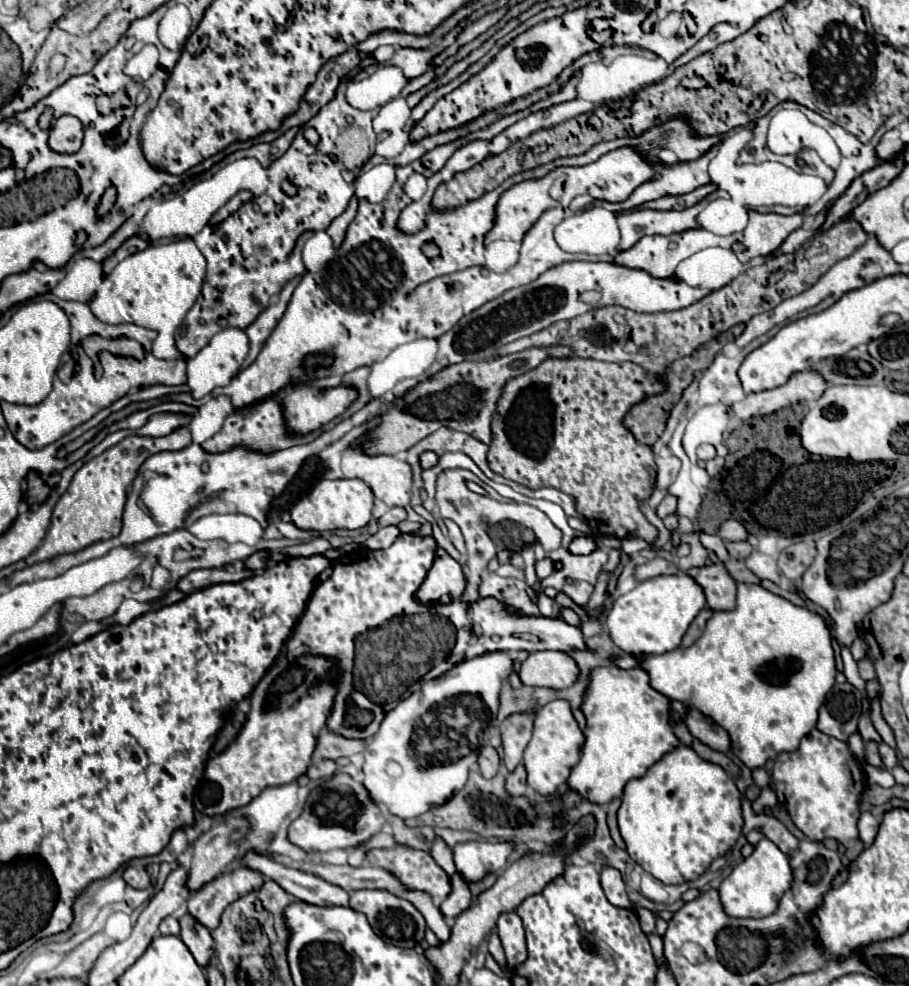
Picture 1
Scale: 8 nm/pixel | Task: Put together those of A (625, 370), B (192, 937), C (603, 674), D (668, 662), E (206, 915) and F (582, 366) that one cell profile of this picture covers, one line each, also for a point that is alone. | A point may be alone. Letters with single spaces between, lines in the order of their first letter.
A F
B
C
D
E

